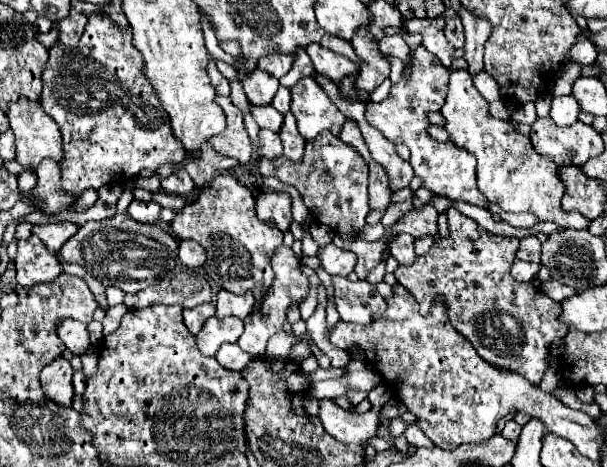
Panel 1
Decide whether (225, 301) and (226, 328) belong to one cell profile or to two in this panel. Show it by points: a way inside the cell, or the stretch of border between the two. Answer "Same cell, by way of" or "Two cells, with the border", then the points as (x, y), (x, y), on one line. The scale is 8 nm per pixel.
Two cells, with the border (215, 314), (216, 317), (219, 317), (220, 319), (229, 316), (234, 316), (235, 318), (240, 318), (244, 320)

